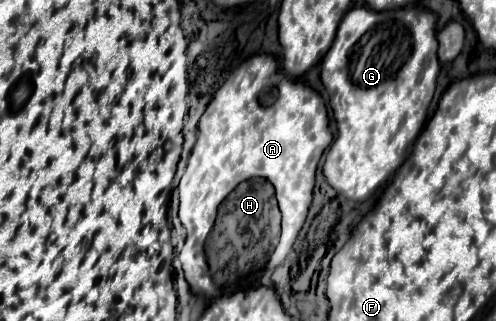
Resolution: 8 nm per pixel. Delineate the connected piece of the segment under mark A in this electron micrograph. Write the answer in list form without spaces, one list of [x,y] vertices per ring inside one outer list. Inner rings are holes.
[[[268,54],[250,56],[216,90],[200,118],[198,140],[178,184],[180,222],[186,228],[186,244],[180,252],[180,262],[194,294],[206,294],[210,298],[222,294],[210,276],[204,240],[214,226],[216,210],[222,200],[248,178],[262,176],[274,186],[282,214],[282,232],[268,266],[274,268],[284,262],[306,220],[312,202],[316,166],[322,152],[330,146],[328,132],[328,112],[322,96],[302,82],[288,80],[278,62]],[[268,88],[276,88],[276,100],[270,106],[264,106],[260,94]]]

